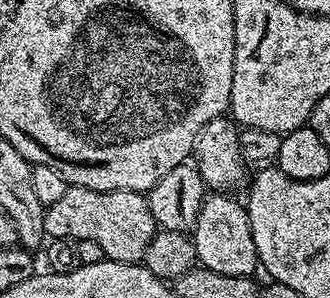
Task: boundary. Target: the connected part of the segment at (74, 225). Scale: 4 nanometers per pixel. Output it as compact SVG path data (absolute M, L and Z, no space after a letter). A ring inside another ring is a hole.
M67 185L64 196L56 200L56 204L46 207L44 228L47 235L54 240L96 240L100 248L112 262L141 263L146 256L148 244L154 239L156 223L148 208L146 194L137 190L93 190L83 186Z

